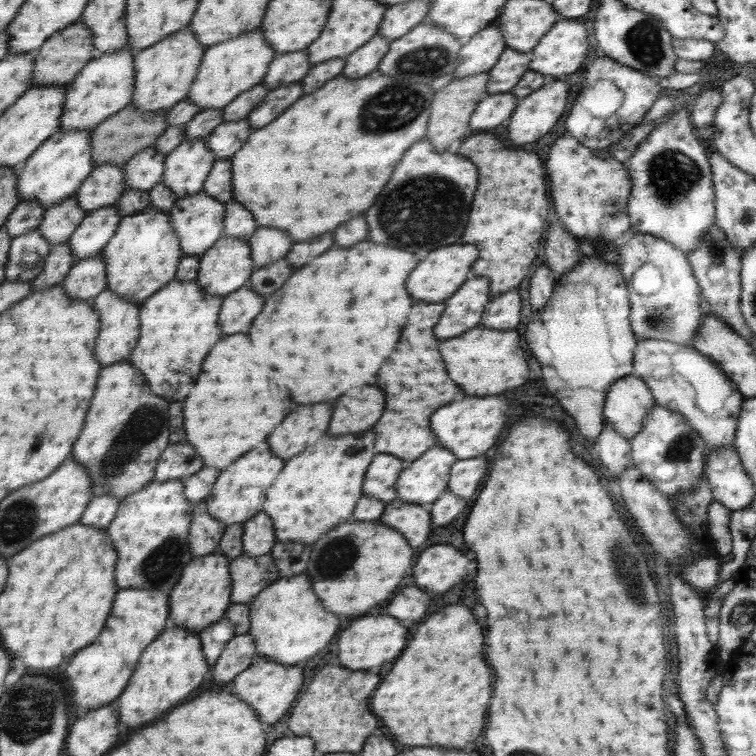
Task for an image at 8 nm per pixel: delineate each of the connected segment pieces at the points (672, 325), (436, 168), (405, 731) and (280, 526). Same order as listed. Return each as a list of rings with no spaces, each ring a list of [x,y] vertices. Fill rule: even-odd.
[[[633,230],[628,236],[617,242],[616,249],[608,252],[600,250],[599,257],[618,266],[626,286],[630,288],[630,324],[637,339],[660,339],[694,347],[694,335],[702,323],[703,305],[701,303],[703,303],[703,299],[701,288],[698,286],[685,252],[656,235]]]
[[[425,138],[416,142],[402,156],[390,182],[364,216],[372,242],[400,246],[400,250],[416,254],[418,260],[440,246],[462,244],[460,236],[468,220],[476,186],[478,174],[472,162],[455,151],[434,151]]]
[[[446,606],[416,628],[404,652],[374,690],[370,708],[402,746],[468,750],[484,730],[490,696],[492,684],[490,668],[484,664],[482,630],[468,608]]]
[[[368,430],[360,436],[354,434],[346,434],[340,438],[328,438],[322,436],[314,446],[308,446],[308,450],[300,452],[298,456],[294,456],[292,460],[286,462],[286,472],[282,470],[276,478],[276,482],[268,488],[263,503],[262,510],[272,520],[274,526],[274,536],[276,543],[278,542],[298,542],[298,544],[306,544],[311,546],[322,536],[326,534],[330,528],[342,524],[348,516],[352,516],[356,502],[362,496],[362,480],[364,480],[364,472],[374,458],[374,434]],[[348,448],[356,448],[356,454],[348,456],[346,450]]]

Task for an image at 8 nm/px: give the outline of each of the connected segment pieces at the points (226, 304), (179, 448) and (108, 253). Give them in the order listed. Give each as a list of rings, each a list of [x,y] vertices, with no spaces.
[[[246,284],[234,292],[230,292],[222,299],[220,313],[218,313],[218,326],[222,336],[234,332],[248,332],[252,320],[262,310],[262,300],[252,286]]]
[[[168,444],[164,452],[160,454],[156,468],[156,482],[168,482],[168,480],[182,481],[192,476],[202,468],[200,458],[196,458],[196,452],[188,444]]]
[[[152,208],[121,218],[114,236],[104,246],[101,254],[106,266],[107,289],[116,292],[118,298],[138,305],[173,282],[184,256],[180,250],[180,240],[170,226],[169,214]]]

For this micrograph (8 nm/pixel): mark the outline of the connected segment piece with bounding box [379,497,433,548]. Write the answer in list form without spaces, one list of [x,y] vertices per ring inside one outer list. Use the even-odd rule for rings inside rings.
[[[398,497],[385,504],[379,520],[392,530],[400,532],[412,548],[418,548],[428,540],[430,526],[433,524],[429,507],[406,504]]]

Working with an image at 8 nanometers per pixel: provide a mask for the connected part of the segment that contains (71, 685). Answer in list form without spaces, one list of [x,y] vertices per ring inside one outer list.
[[[120,590],[120,592],[116,594],[116,598],[114,598],[114,606],[112,606],[112,612],[110,612],[110,616],[108,616],[108,620],[106,620],[106,626],[104,626],[106,630],[102,630],[102,634],[96,638],[94,646],[88,646],[88,648],[80,650],[80,654],[74,654],[74,658],[72,658],[72,660],[70,660],[70,664],[66,666],[66,672],[64,672],[64,676],[66,676],[66,684],[68,684],[68,700],[70,700],[70,704],[72,704],[74,708],[79,709],[80,712],[84,712],[84,710],[80,710],[80,708],[86,708],[86,710],[94,710],[94,708],[102,708],[102,706],[110,704],[112,700],[116,700],[116,698],[122,694],[122,691],[124,691],[128,685],[128,682],[130,682],[134,668],[136,668],[136,664],[140,660],[140,655],[158,636],[162,634],[166,628],[168,628],[169,612],[170,604],[168,602],[168,596],[166,596],[166,594],[162,594],[162,592],[144,592],[144,590]]]

